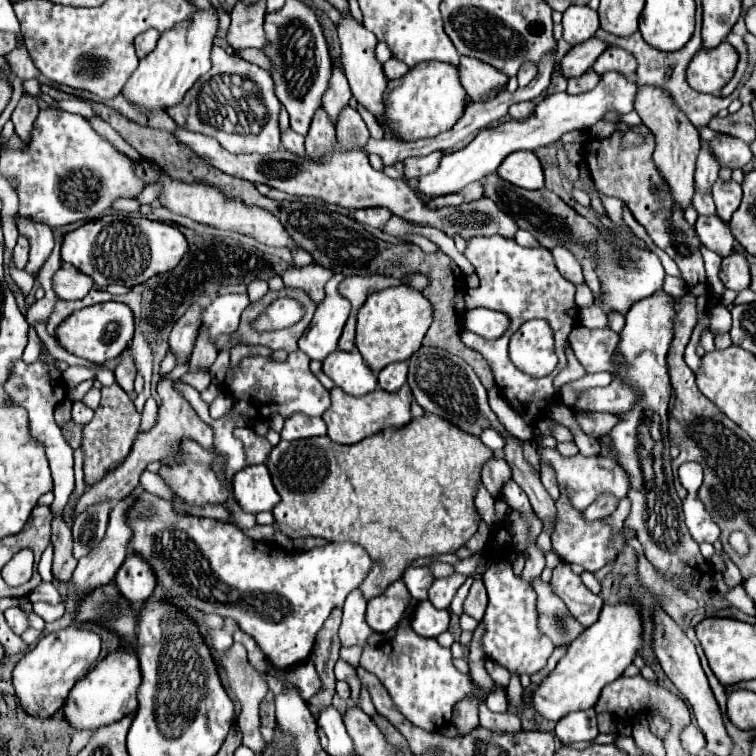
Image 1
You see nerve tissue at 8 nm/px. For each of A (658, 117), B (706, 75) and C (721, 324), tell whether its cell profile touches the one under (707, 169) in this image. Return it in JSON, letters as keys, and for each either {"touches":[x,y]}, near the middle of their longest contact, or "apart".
{"A":{"touches":[695,165]},"B":"apart","C":"apart"}

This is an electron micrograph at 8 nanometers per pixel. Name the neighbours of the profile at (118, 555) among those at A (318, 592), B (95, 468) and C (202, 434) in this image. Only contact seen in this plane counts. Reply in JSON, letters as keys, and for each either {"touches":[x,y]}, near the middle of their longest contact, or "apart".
{"A":{"touches":[128,523]},"B":"apart","C":{"touches":[124,497]}}

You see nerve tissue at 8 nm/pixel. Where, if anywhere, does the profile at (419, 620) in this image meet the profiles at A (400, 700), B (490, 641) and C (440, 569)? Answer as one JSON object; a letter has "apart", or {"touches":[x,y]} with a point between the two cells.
{"A":{"touches":[419,634]},"B":"apart","C":"apart"}

